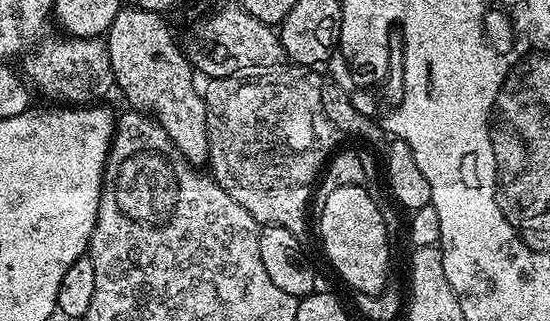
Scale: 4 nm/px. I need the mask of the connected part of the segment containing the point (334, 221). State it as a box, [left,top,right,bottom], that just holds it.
[318,184,390,294]

